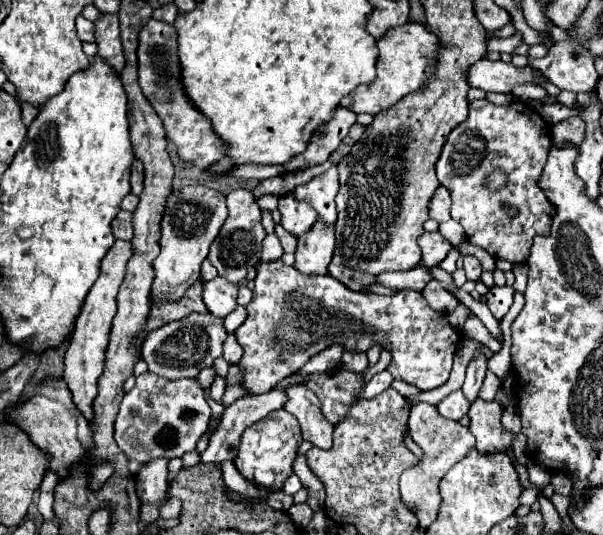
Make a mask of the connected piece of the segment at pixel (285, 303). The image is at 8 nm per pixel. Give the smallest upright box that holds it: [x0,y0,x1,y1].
[234,261,460,395]

